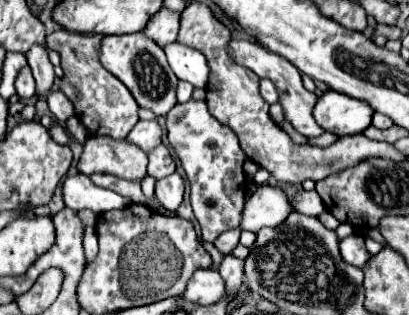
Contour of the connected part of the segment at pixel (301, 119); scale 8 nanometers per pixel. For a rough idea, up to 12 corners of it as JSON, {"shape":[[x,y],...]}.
{"shape":[[232,40],[240,66],[276,84],[286,120],[306,138],[324,130],[318,100],[286,58],[258,42]]}

